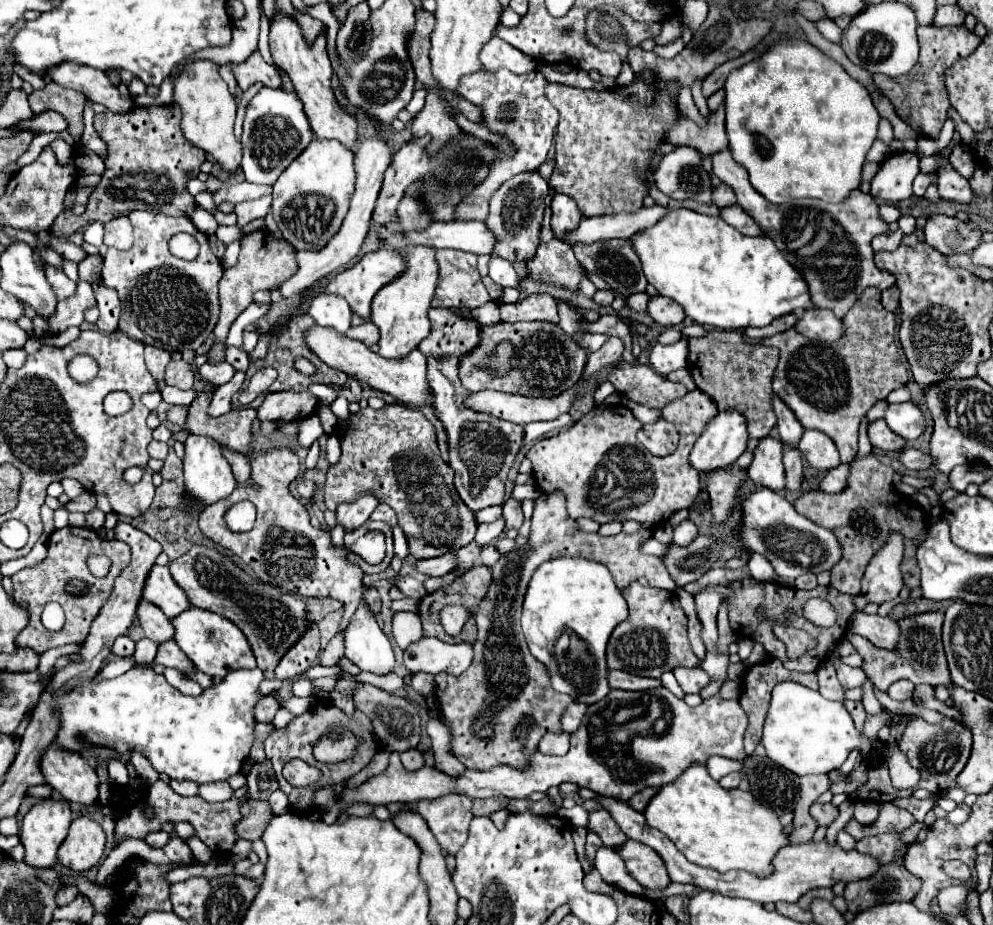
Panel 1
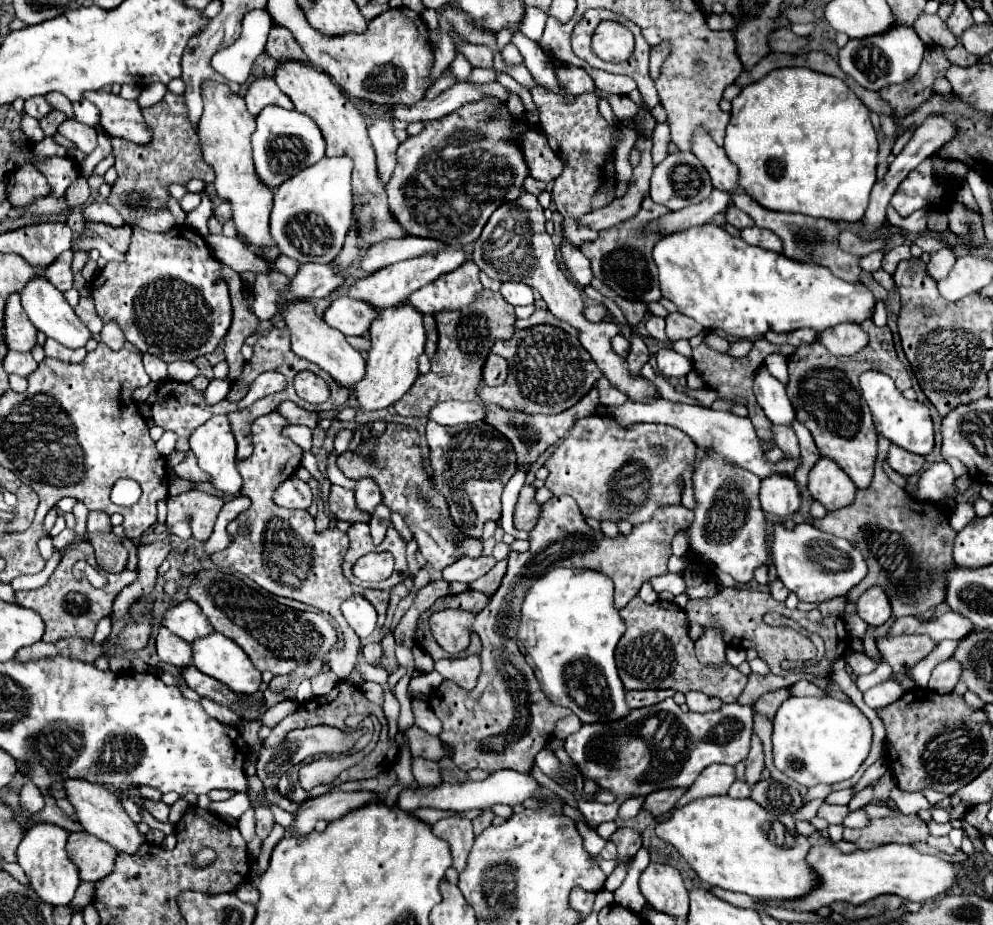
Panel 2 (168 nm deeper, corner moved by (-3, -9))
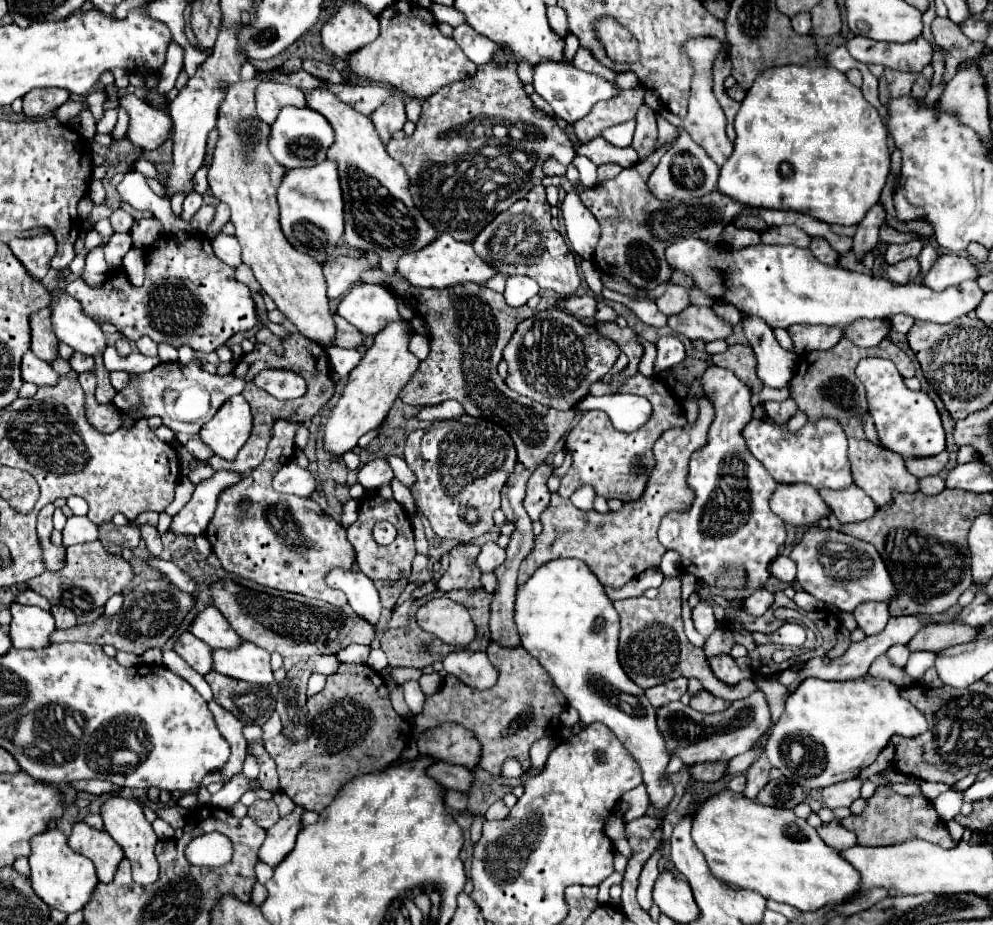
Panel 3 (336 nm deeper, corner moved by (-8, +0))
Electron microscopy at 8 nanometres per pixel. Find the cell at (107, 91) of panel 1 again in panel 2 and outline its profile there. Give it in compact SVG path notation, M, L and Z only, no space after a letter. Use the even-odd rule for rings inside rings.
M86 91L84 97L92 101L100 113L100 125L114 137L130 139L134 143L148 143L150 129L144 123L142 109L136 101L128 101L120 95L106 93L106 91Z

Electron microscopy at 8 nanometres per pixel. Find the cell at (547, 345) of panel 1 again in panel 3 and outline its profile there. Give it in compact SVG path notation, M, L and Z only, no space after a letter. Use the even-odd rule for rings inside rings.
M549 308L521 322L509 340L503 352L509 364L507 386L543 406L569 410L589 394L589 386L595 380L611 370L619 352L619 346L599 334L595 326L587 326L557 308Z

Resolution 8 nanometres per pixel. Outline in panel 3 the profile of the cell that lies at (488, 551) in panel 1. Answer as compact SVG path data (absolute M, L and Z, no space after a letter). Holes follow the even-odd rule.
M487 542L477 558L477 566L481 568L481 572L493 572L503 562L505 562L505 550L499 548L495 542Z

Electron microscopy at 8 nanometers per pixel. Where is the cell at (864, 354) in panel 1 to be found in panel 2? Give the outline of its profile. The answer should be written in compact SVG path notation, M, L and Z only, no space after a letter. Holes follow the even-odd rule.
M872 319L862 321L862 329L868 331L868 345L850 357L830 355L818 341L810 345L800 345L788 357L788 383L786 391L796 411L796 419L812 433L816 447L822 455L834 459L846 475L856 483L856 487L866 489L872 481L874 459L876 459L876 429L872 423L872 413L866 401L862 399L862 391L858 385L858 377L864 371L876 369L894 379L900 391L910 389L912 381L896 357L892 331L890 327L876 327Z

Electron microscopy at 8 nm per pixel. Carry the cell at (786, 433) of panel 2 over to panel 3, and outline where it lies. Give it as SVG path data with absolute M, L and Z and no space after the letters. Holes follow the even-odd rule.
M787 398L787 400L783 400L783 402L773 402L773 400L769 400L769 402L765 402L765 410L767 410L767 416L769 416L773 422L785 424L785 422L795 414L797 406L795 406L795 402L793 402L791 398Z

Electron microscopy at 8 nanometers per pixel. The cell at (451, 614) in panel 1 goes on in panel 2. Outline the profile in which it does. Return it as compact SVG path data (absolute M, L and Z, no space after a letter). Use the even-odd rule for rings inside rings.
M570 495L552 497L542 505L538 523L530 531L530 549L526 553L510 551L508 569L502 577L502 583L480 613L444 609L430 617L430 629L436 641L450 655L458 655L468 647L470 633L478 633L482 639L482 671L478 675L476 687L472 691L464 691L450 681L442 681L428 701L432 711L442 721L440 739L450 749L450 759L458 769L484 769L490 773L498 769L514 769L526 773L532 769L536 753L552 739L556 721L572 713L568 707L550 703L550 699L540 689L534 669L518 647L520 609L526 591L534 585L534 581L546 575L552 567L594 569L614 581L616 609L622 609L638 593L644 581L668 573L666 563L672 555L672 537L678 529L688 527L692 519L694 513L684 505L670 505L654 513L650 523L634 527L630 535L618 535L616 539L610 539L602 531L594 533L588 527Z

